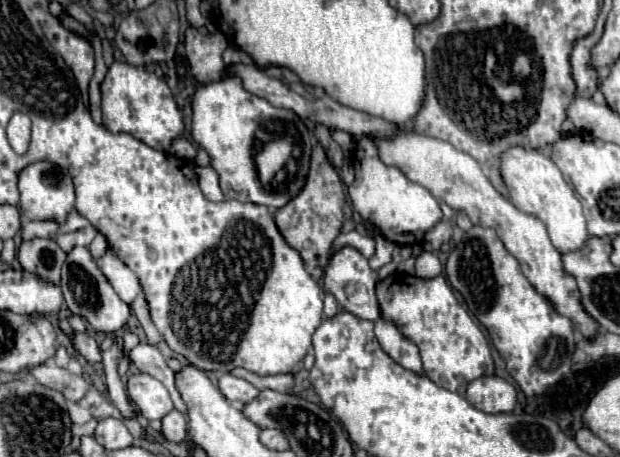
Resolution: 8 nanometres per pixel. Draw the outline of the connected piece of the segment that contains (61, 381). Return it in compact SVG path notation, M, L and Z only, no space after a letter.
M33 366L33 368L27 368L25 372L31 374L33 378L37 378L39 384L65 394L65 398L69 402L79 402L89 388L89 384L83 380L81 374L73 374L71 370L65 370L65 368Z

